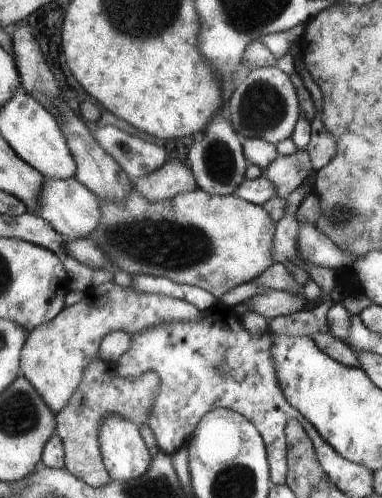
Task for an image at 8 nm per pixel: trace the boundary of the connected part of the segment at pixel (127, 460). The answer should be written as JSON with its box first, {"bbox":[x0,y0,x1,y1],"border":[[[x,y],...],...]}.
{"bbox":[101,415,154,481],"border":[[[108,415],[102,421],[101,427],[101,452],[104,456],[104,464],[114,481],[130,481],[144,475],[153,465],[154,452],[150,451],[144,436],[136,423],[130,419],[122,419],[122,415]]]}

